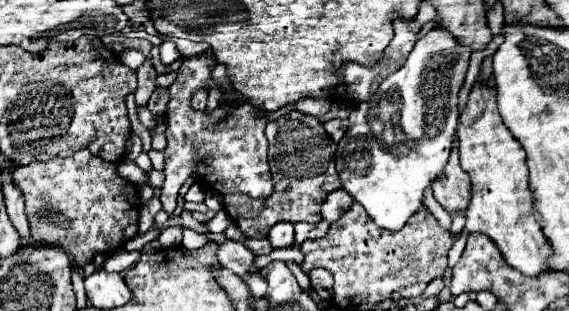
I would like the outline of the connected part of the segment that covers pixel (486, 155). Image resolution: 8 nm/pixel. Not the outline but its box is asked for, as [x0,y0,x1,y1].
[448,79,550,275]

